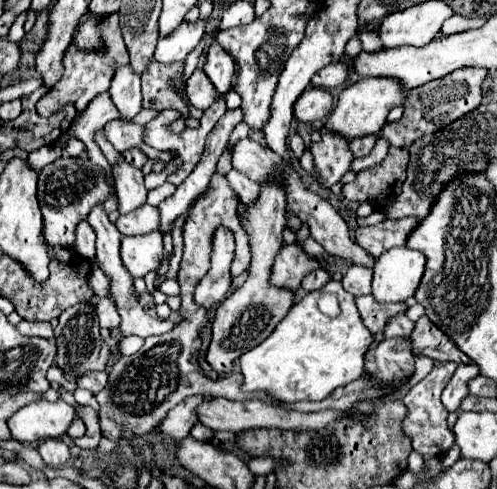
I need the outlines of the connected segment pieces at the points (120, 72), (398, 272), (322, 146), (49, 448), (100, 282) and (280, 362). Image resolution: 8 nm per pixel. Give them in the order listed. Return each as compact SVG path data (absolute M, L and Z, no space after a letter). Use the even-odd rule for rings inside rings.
M118 65L118 69L114 69L114 81L108 91L122 119L132 119L142 109L140 75L134 73L130 65Z
M408 247L388 249L374 263L372 295L380 303L400 303L412 297L420 285L426 257Z
M320 131L320 133L322 133L322 141L314 143L310 147L310 153L314 157L316 181L322 187L330 189L350 169L350 163L354 157L348 149L346 139L336 137L332 133L324 133L324 131Z
M46 439L38 445L38 453L42 455L48 467L64 467L70 459L70 449L60 439Z
M94 269L94 271L90 273L90 287L92 287L94 293L100 295L100 297L104 297L104 295L110 293L110 279L106 277L106 273L104 273L102 269Z
M328 281L322 289L308 293L302 301L298 301L266 341L262 341L258 347L250 349L248 353L244 353L240 357L240 367L242 367L242 375L244 375L242 391L264 391L268 397L272 397L276 403L282 403L282 405L296 403L296 401L326 399L336 387L348 385L364 375L364 355L372 341L374 341L372 333L362 325L354 297L348 291L344 291L340 281ZM324 291L334 293L338 297L340 315L334 319L326 317L318 309L318 297Z

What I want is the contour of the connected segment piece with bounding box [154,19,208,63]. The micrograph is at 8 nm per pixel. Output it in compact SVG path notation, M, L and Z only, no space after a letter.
M196 19L194 23L182 23L170 35L160 35L158 45L156 45L156 53L154 53L156 61L160 61L160 63L184 61L186 55L202 39L206 25L208 25L206 19Z

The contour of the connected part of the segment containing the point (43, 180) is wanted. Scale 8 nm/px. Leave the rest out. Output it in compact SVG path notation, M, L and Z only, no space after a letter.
M62 155L54 163L46 165L38 177L38 203L44 219L44 237L48 245L74 247L74 231L80 221L92 211L94 205L104 203L112 189L104 181L104 171L90 163L88 157Z

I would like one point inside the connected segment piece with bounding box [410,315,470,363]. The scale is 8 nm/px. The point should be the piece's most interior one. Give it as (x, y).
(427, 339)

